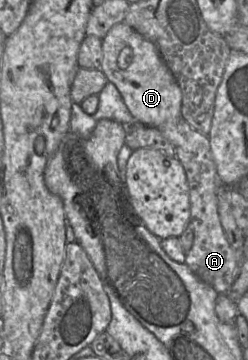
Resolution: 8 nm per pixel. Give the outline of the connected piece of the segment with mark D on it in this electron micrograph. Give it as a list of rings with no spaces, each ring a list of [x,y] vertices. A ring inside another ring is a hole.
[[[126,22],[114,25],[102,39],[101,70],[119,90],[136,122],[159,127],[181,118],[182,91],[157,46]]]

